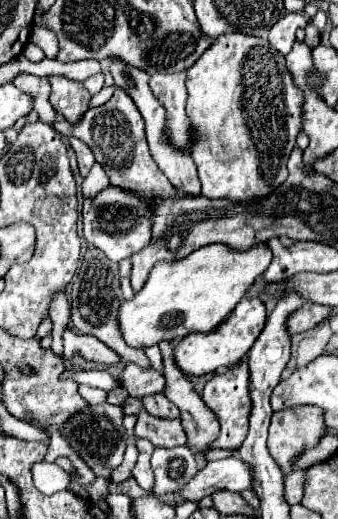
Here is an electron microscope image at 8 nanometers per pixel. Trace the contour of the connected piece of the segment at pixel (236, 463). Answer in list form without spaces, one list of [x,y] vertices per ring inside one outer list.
[[[227,457],[219,461],[205,463],[177,493],[187,501],[201,501],[217,491],[237,491],[251,489],[251,469],[239,457]]]

